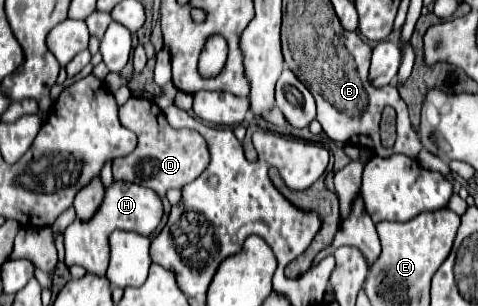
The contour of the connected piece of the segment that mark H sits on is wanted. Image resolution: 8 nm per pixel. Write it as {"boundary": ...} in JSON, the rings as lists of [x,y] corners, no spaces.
{"boundary":[[[112,182],[106,188],[104,200],[96,214],[90,220],[76,218],[64,230],[64,248],[66,248],[66,266],[80,264],[88,272],[96,276],[104,276],[108,262],[110,262],[110,244],[108,238],[114,230],[128,230],[128,232],[142,232],[150,236],[162,220],[162,202],[150,188],[142,188],[138,184],[128,182]]]}

